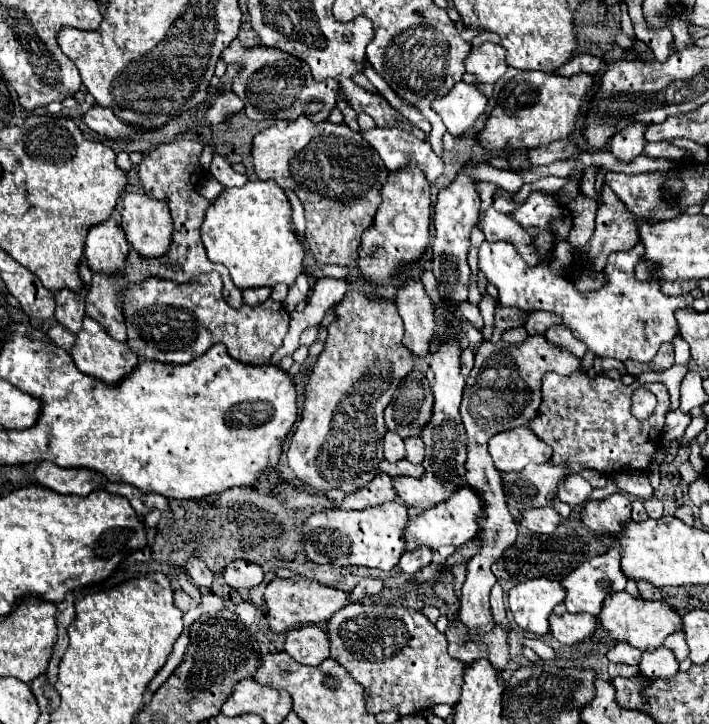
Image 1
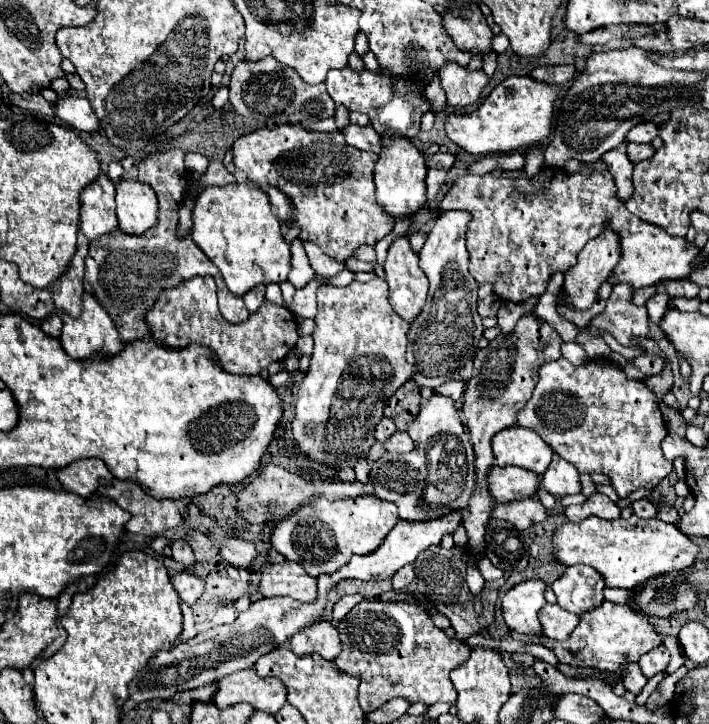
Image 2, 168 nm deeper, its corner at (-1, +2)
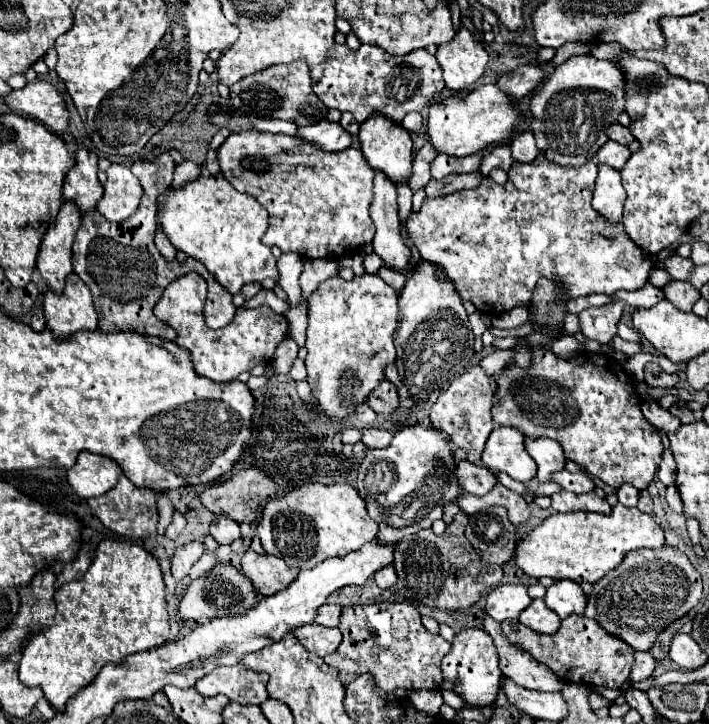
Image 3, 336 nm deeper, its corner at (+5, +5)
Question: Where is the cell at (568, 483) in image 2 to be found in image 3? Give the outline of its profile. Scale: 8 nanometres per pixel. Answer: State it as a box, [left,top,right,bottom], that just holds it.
[525,439,565,483]

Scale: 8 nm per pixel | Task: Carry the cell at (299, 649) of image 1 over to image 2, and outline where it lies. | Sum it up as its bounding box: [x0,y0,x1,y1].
[289,622,341,660]

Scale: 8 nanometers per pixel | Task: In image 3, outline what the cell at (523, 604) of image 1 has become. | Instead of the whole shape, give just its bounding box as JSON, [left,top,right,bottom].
[487,585,531,621]

